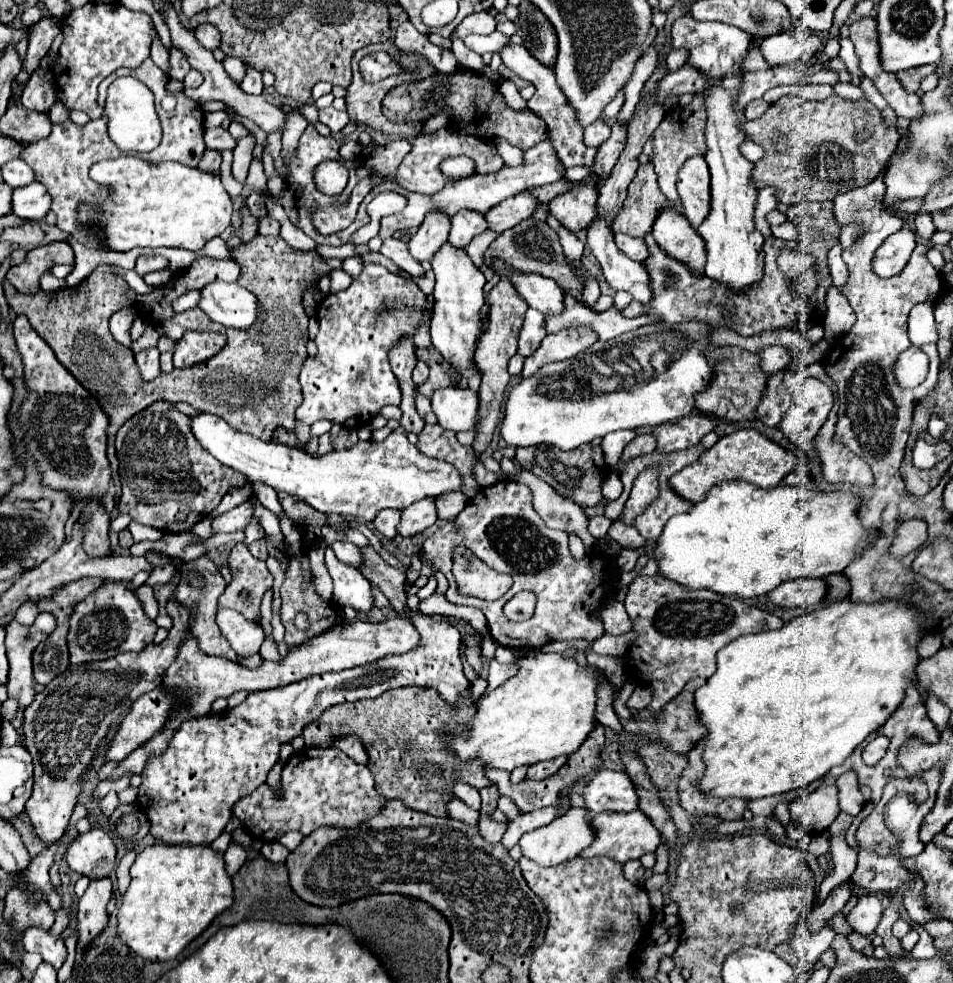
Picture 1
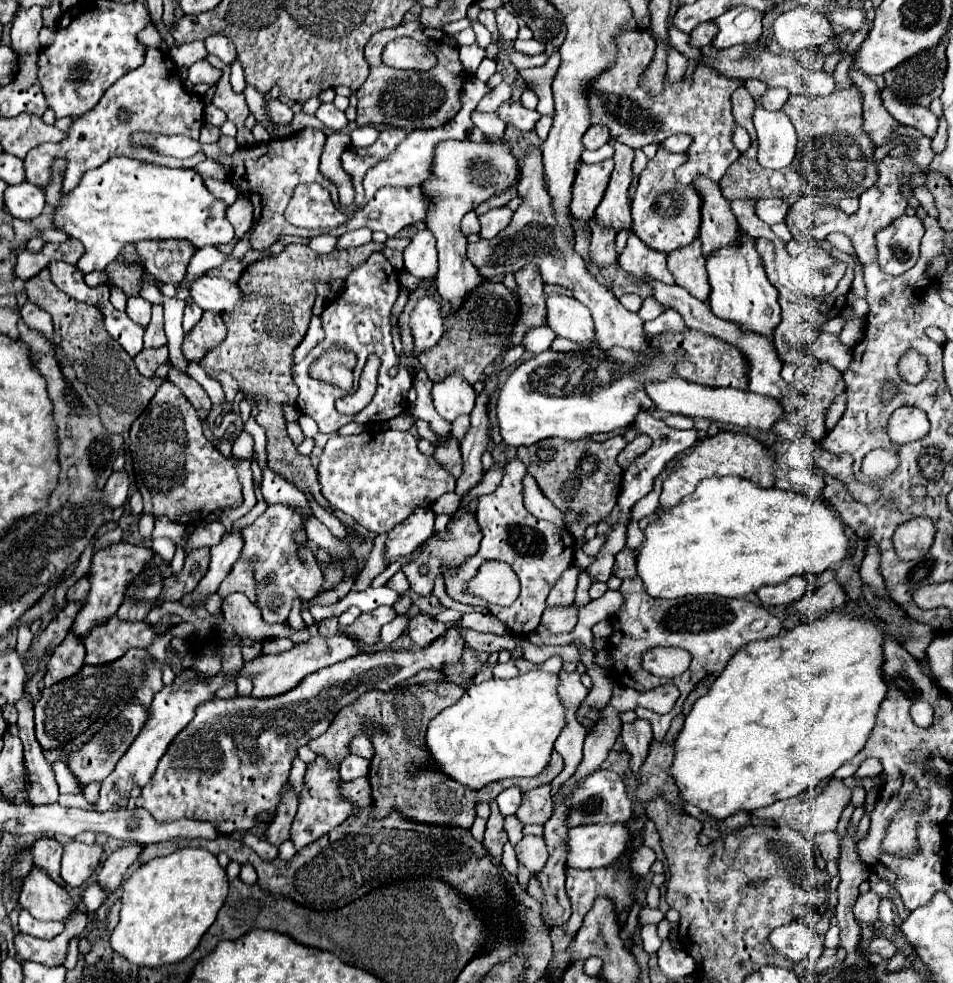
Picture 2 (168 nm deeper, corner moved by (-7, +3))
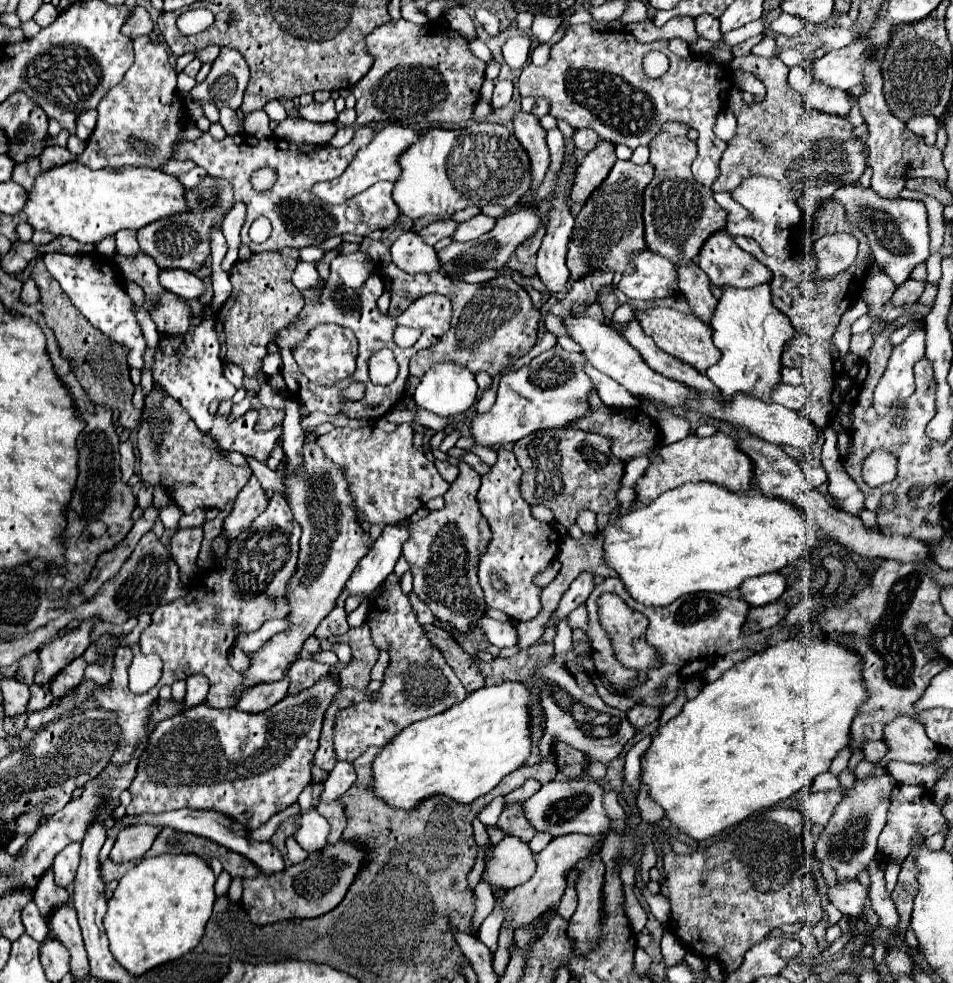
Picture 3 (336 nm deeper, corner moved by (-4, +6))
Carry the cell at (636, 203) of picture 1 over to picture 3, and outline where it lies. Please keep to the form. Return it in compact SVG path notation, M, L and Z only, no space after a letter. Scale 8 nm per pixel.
M665 123L661 131L651 139L649 163L655 167L655 177L643 193L643 221L647 247L669 259L675 265L691 263L705 239L713 231L721 231L727 225L727 213L713 199L711 187L701 185L691 175L691 163L697 157L697 145L687 137L689 127L685 123Z

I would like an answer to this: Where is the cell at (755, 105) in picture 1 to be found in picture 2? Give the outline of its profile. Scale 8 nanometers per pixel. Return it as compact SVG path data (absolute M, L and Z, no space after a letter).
M746 80L746 90L752 94L756 108L754 108L754 126L758 132L758 162L764 168L784 168L792 162L794 152L796 152L796 130L790 122L790 118L784 114L784 110L770 112L762 106L760 98L766 94L768 86L762 80Z

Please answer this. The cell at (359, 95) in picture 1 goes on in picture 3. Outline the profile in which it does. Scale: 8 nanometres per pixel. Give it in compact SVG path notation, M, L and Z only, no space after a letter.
M399 19L377 27L367 37L367 49L375 57L375 63L351 89L359 101L359 125L389 121L413 129L425 129L441 123L461 125L473 119L473 107L485 81L487 63L471 53L469 41L457 31L439 23L419 27Z

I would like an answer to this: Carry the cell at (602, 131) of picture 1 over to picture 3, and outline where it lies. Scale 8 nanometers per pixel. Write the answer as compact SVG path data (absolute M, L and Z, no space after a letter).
M577 129L575 135L573 135L573 141L575 141L575 147L589 153L597 141L599 141L599 135L593 131L593 129Z

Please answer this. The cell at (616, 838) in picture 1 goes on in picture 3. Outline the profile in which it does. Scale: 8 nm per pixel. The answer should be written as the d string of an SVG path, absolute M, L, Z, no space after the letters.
M589 835L557 837L541 853L535 855L535 863L537 863L535 875L527 883L515 887L513 891L507 891L503 895L503 901L501 901L503 911L505 911L505 919L511 921L513 931L529 925L533 919L537 919L545 911L557 907L557 903L559 903L559 899L563 897L563 891L565 891L567 873L577 865L579 859L585 859L595 849L595 845L599 843L597 839L599 839L599 835L595 835L595 837L589 837Z

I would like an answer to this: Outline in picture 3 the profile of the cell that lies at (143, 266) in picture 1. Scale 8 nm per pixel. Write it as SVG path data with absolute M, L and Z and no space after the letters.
M223 179L223 193L219 205L213 211L201 211L199 203L193 201L189 203L189 211L185 215L171 215L171 219L159 219L157 223L149 223L149 227L141 227L141 231L137 231L139 247L143 253L153 257L161 269L185 269L195 273L203 267L207 255L211 253L209 231L213 231L213 227L221 227L223 217L233 205L233 187L229 187L229 181Z

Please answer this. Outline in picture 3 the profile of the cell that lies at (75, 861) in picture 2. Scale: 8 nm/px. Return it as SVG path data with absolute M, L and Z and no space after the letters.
M69 843L53 861L53 875L57 887L67 887L75 879L75 871L79 867L79 851L81 843Z

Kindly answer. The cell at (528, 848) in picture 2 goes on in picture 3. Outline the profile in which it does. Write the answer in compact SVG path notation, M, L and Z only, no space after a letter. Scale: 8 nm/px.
M503 837L481 875L493 891L509 891L531 879L535 871L535 859L527 843L515 837Z

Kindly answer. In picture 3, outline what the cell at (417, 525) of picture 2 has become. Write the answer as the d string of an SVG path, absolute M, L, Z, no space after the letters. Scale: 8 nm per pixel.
M393 525L385 527L385 531L375 541L369 555L359 561L357 569L345 583L347 595L363 595L365 599L369 599L369 595L393 571L407 537L409 537L407 527L393 527Z

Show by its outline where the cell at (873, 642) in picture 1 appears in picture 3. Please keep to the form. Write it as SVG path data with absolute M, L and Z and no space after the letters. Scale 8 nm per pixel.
M807 636L803 640L789 639L783 643L777 643L775 647L769 647L763 653L755 653L751 657L747 657L745 661L733 665L729 671L725 671L717 681L707 683L699 695L691 701L687 701L683 705L683 711L669 719L663 727L659 727L657 737L651 739L651 747L647 749L647 753L641 759L641 781L647 787L649 797L661 805L665 809L665 817L689 839L693 841L703 841L709 839L713 835L719 835L723 829L741 823L743 819L747 819L751 813L759 811L759 809L767 809L773 807L775 803L789 799L793 793L797 793L801 787L805 787L807 783L813 783L815 777L819 773L829 771L833 757L837 755L839 749L849 745L849 729L851 729L851 721L857 715L859 705L867 699L867 691L863 687L861 681L861 661L853 651L847 651L845 647L841 647L841 643L837 643L835 639L829 637L816 637L811 639Z

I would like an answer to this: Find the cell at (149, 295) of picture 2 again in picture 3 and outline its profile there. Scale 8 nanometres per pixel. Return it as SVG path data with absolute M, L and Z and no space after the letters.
M119 231L115 235L115 239L117 239L117 253L135 255L139 251L139 243L137 243L137 233L135 231Z

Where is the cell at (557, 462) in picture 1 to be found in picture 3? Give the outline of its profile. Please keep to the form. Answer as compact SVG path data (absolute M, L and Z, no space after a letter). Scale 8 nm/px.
M573 425L545 429L515 443L513 453L523 469L521 495L529 505L545 505L553 511L555 521L563 527L575 523L581 509L595 513L613 513L619 507L617 491L625 473L625 463L619 461L609 447L609 439L597 433L585 433Z

